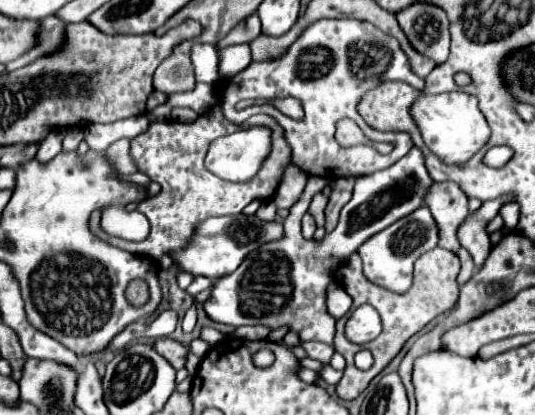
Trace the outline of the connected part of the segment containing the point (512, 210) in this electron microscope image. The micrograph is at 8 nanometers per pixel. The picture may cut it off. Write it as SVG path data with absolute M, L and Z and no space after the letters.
M515 202L513 204L505 204L499 214L505 220L505 228L509 228L509 230L517 228L517 222L519 222L519 204L515 204Z

